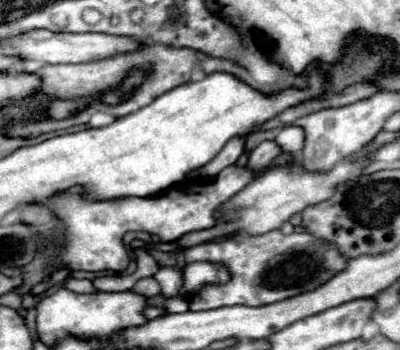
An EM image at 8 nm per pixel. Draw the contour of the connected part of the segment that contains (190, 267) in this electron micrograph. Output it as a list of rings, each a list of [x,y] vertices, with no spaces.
[[[191,262],[191,264],[187,264],[183,268],[183,278],[185,278],[185,284],[183,284],[179,296],[189,296],[189,294],[201,290],[205,284],[227,282],[229,274],[219,264],[211,264],[211,262]]]

